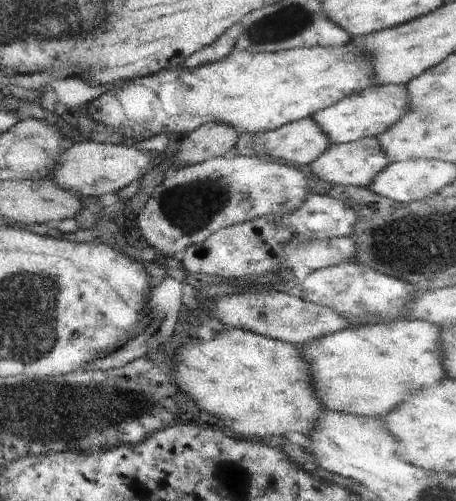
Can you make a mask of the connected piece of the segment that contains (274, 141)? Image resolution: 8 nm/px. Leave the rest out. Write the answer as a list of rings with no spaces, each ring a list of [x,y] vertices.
[[[306,117],[253,135],[256,154],[278,158],[284,164],[310,164],[332,144],[329,136],[312,118]]]

